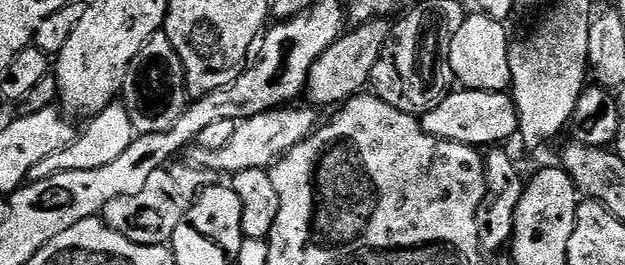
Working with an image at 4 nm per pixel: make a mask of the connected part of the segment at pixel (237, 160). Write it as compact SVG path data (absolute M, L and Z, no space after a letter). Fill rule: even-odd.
M284 106L274 108L271 112L257 114L248 120L240 120L233 130L233 138L221 146L221 150L205 150L195 146L190 149L190 163L210 170L212 173L227 172L234 174L241 170L253 170L254 168L270 169L276 160L280 160L293 146L297 146L306 140L317 127L316 109L295 108L299 106Z

